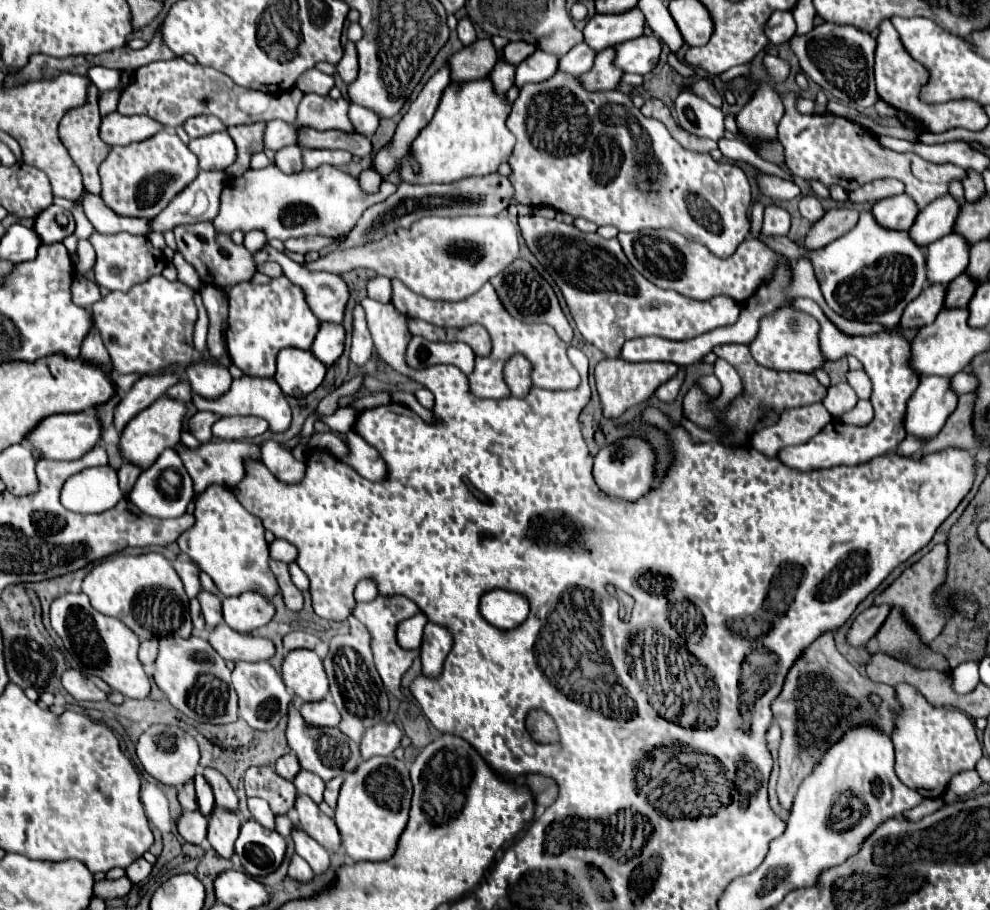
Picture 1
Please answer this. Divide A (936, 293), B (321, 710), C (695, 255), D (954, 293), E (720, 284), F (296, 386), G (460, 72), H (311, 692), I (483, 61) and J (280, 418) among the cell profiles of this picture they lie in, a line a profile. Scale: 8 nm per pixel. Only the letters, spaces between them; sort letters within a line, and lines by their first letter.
A
B
C E
D
F
G I
H
J

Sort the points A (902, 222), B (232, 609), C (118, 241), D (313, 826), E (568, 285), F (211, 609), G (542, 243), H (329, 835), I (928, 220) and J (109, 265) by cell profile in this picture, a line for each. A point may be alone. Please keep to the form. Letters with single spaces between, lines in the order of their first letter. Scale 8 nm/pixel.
A
B
C J
D H
E G
F
I

